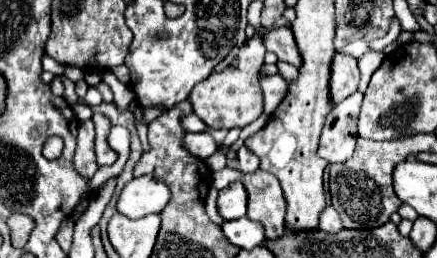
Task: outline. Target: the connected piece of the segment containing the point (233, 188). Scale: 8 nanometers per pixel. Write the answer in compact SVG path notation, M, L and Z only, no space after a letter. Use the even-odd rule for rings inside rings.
M235 181L229 187L225 187L223 191L219 191L217 207L219 207L221 217L227 219L227 221L245 217L247 215L247 191L245 191L245 185L241 181Z

